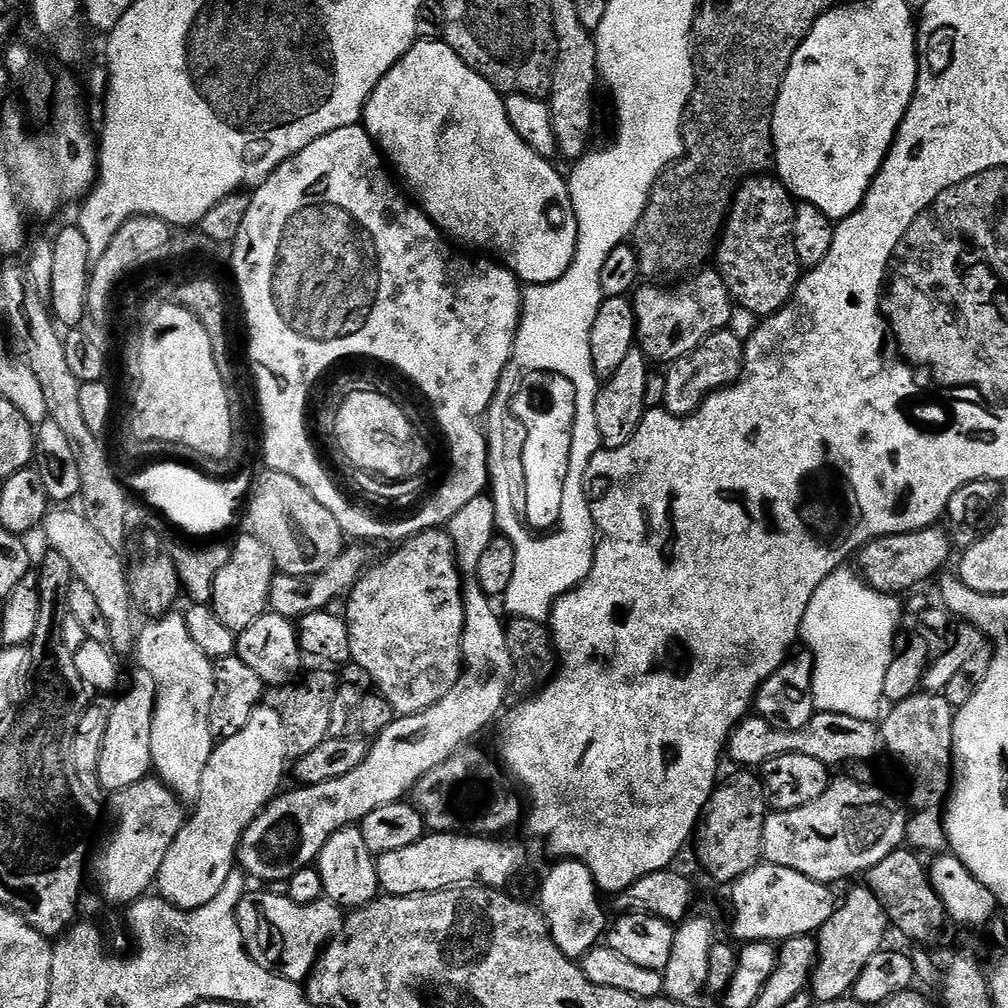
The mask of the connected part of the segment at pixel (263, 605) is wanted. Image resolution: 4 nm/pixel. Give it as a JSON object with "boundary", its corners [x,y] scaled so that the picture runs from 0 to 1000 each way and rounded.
{"boundary":[[[245,530],[234,541],[229,541],[229,551],[224,562],[216,565],[216,573],[212,573],[212,589],[210,590],[209,604],[219,615],[220,620],[237,629],[248,621],[257,611],[267,606],[266,594],[270,574],[275,571],[276,564],[268,546],[252,530]]]}

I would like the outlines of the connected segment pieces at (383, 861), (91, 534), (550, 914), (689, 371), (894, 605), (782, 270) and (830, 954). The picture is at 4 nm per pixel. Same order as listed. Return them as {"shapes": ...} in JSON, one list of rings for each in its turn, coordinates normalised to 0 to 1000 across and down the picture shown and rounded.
{"shapes":[[[[452,823],[426,824],[418,833],[399,843],[373,849],[378,886],[410,889],[420,885],[441,885],[444,881],[475,879],[503,882],[504,876],[524,857],[524,845],[516,837],[503,837],[500,831],[481,831],[476,827],[455,829]]],[[[51,505],[44,513],[42,529],[44,528],[48,542],[56,549],[60,549],[65,558],[69,559],[72,572],[85,578],[88,586],[92,587],[104,610],[109,622],[108,640],[116,649],[127,650],[134,642],[135,620],[131,617],[133,600],[130,591],[130,580],[127,565],[124,565],[120,547],[110,542],[82,512],[80,507]]],[[[560,853],[544,865],[540,878],[536,881],[535,900],[544,912],[544,922],[548,925],[550,935],[558,946],[566,952],[574,953],[587,940],[596,936],[601,925],[599,901],[595,898],[596,886],[591,880],[591,873],[585,863],[572,853]]],[[[719,327],[702,333],[693,345],[684,353],[668,357],[661,365],[661,393],[658,404],[670,413],[685,413],[698,401],[699,395],[706,389],[730,380],[738,366],[739,338],[727,329]]],[[[841,562],[824,567],[819,577],[808,585],[808,593],[804,593],[804,601],[800,601],[800,609],[796,613],[794,635],[810,656],[810,665],[806,669],[806,688],[813,705],[843,708],[843,712],[856,714],[872,711],[878,705],[879,667],[883,665],[885,652],[891,646],[889,630],[893,627],[893,597],[888,591],[864,583],[852,566],[845,564],[844,567]]],[[[769,174],[748,175],[738,180],[730,189],[717,231],[712,239],[708,255],[709,265],[720,280],[722,291],[733,305],[746,309],[752,315],[775,310],[794,280],[796,267],[792,260],[792,248],[788,248],[788,216],[791,199]]],[[[860,879],[845,881],[841,885],[841,890],[836,890],[835,896],[830,900],[829,906],[815,919],[812,926],[812,953],[810,963],[806,965],[804,973],[804,984],[810,987],[813,994],[827,994],[836,992],[848,981],[851,970],[863,954],[878,939],[877,928],[883,925],[883,914],[881,904],[877,901],[877,896],[869,890],[869,886]]]]}

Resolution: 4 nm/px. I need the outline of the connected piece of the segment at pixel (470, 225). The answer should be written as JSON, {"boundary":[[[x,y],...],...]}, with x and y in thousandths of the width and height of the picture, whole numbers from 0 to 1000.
{"boundary":[[[418,39],[410,44],[408,50],[382,73],[379,81],[375,81],[375,85],[369,90],[369,95],[365,99],[365,104],[361,107],[359,126],[373,140],[374,147],[383,156],[384,162],[388,164],[391,171],[391,166],[393,166],[392,174],[398,180],[401,178],[405,182],[404,189],[411,195],[412,201],[421,207],[430,222],[445,239],[451,240],[453,243],[461,242],[464,246],[477,246],[480,249],[477,251],[487,252],[495,261],[512,273],[512,277],[516,279],[517,283],[545,282],[556,278],[558,272],[562,272],[562,268],[566,264],[568,256],[571,255],[573,220],[569,212],[567,193],[563,191],[563,178],[552,172],[552,167],[548,164],[549,160],[535,155],[516,136],[514,129],[510,129],[510,125],[504,120],[500,100],[501,96],[492,90],[492,86],[486,81],[482,81],[482,77],[475,75],[444,44],[440,43],[439,39]]]}

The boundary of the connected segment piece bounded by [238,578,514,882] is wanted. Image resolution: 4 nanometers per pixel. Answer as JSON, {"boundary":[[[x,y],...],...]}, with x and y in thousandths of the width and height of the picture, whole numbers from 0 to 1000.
{"boundary":[[[470,573],[461,574],[458,582],[460,585],[460,632],[456,642],[458,666],[450,685],[446,685],[446,688],[442,688],[438,696],[415,708],[390,714],[387,720],[383,720],[383,724],[379,724],[376,730],[368,735],[365,750],[359,756],[359,760],[355,760],[355,764],[347,764],[343,772],[335,772],[331,776],[294,780],[291,786],[283,785],[269,794],[253,815],[242,824],[238,833],[236,857],[239,862],[243,861],[241,864],[247,870],[250,868],[254,873],[285,875],[301,861],[313,858],[317,852],[317,844],[330,827],[340,821],[356,818],[357,814],[363,812],[363,808],[379,800],[398,797],[404,791],[401,789],[404,786],[406,789],[419,771],[441,758],[447,750],[453,749],[463,734],[470,733],[495,708],[496,701],[504,694],[504,682],[508,679],[508,663],[510,664],[504,625],[501,616],[499,614],[496,616],[497,608],[495,606],[492,608],[488,604],[489,596],[478,585],[474,576]]]}

